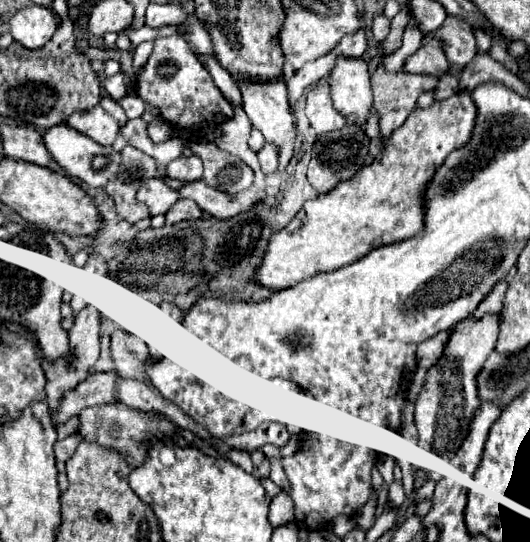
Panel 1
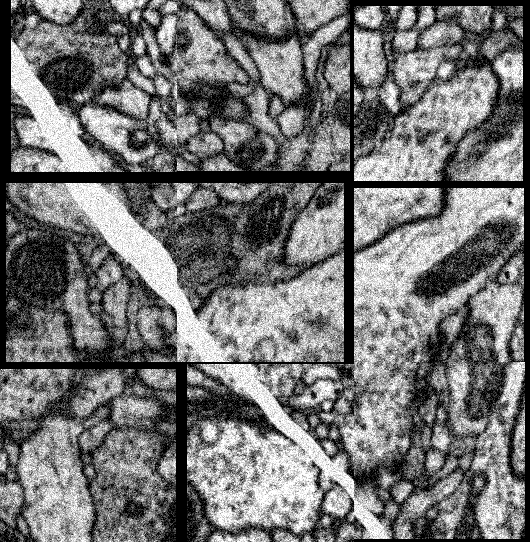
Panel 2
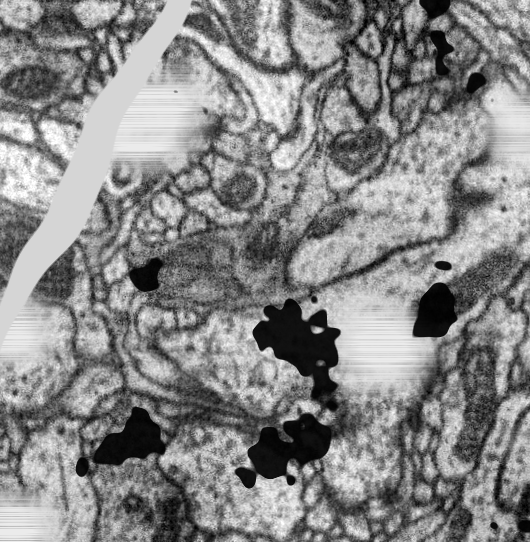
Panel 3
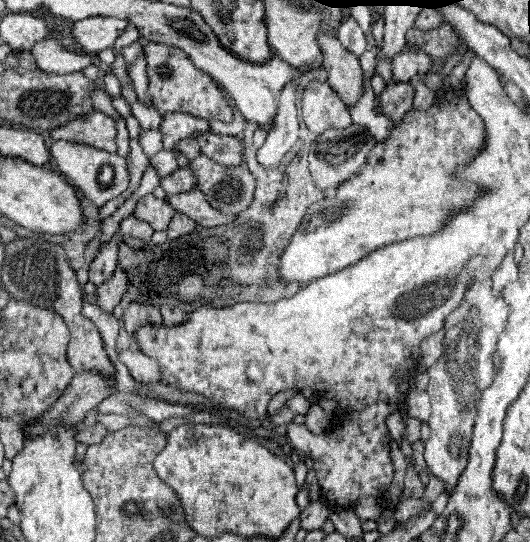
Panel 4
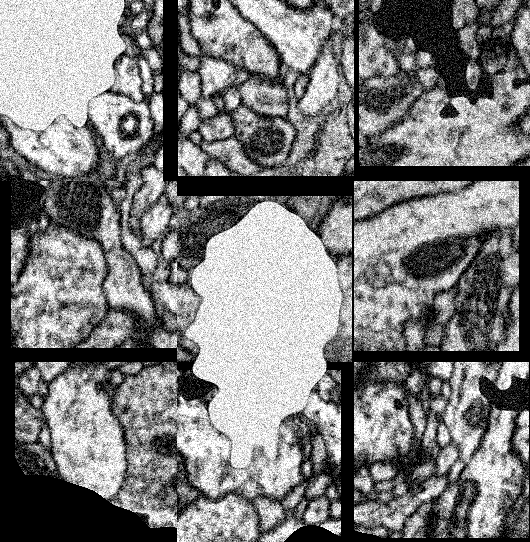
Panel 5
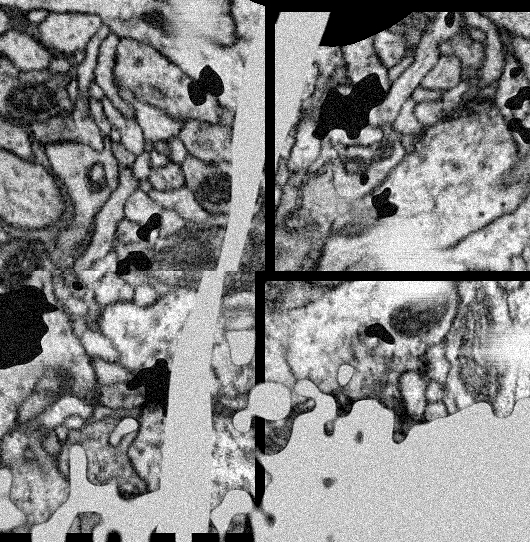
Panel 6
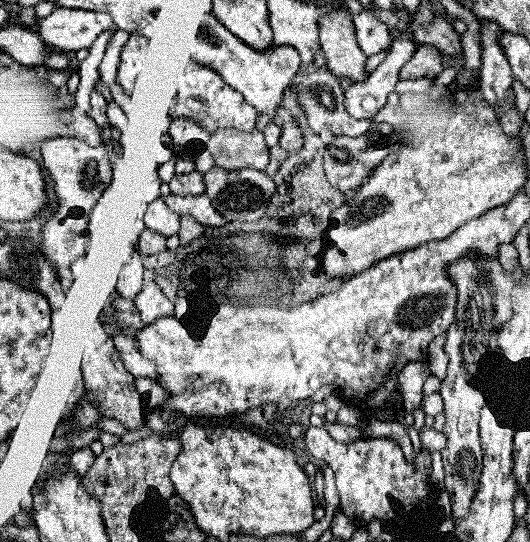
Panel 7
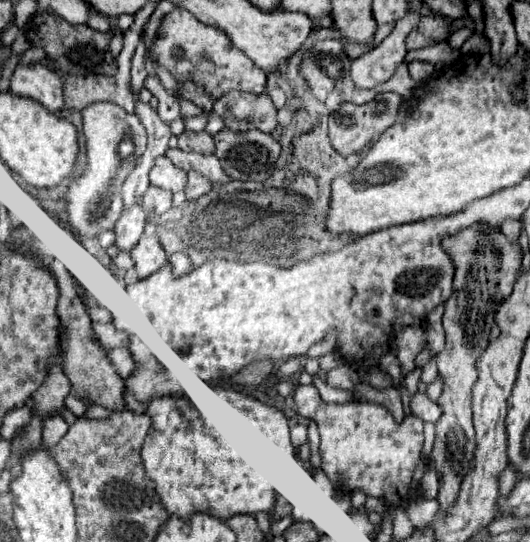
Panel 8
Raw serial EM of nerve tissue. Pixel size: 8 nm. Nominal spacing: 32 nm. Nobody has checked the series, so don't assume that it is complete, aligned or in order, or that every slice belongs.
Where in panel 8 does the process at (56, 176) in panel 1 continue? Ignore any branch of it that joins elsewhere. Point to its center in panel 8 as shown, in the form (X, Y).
(44, 149)

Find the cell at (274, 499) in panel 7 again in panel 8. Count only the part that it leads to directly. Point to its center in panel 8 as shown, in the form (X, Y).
(200, 460)

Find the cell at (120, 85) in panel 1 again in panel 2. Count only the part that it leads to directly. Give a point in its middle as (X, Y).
(144, 64)

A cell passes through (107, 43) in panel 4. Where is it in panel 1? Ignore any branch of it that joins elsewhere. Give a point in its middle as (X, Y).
(115, 13)

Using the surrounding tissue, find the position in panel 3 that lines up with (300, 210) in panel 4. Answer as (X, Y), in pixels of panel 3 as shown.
(314, 211)

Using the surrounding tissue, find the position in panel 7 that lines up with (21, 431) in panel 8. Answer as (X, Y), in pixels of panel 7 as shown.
(48, 463)

